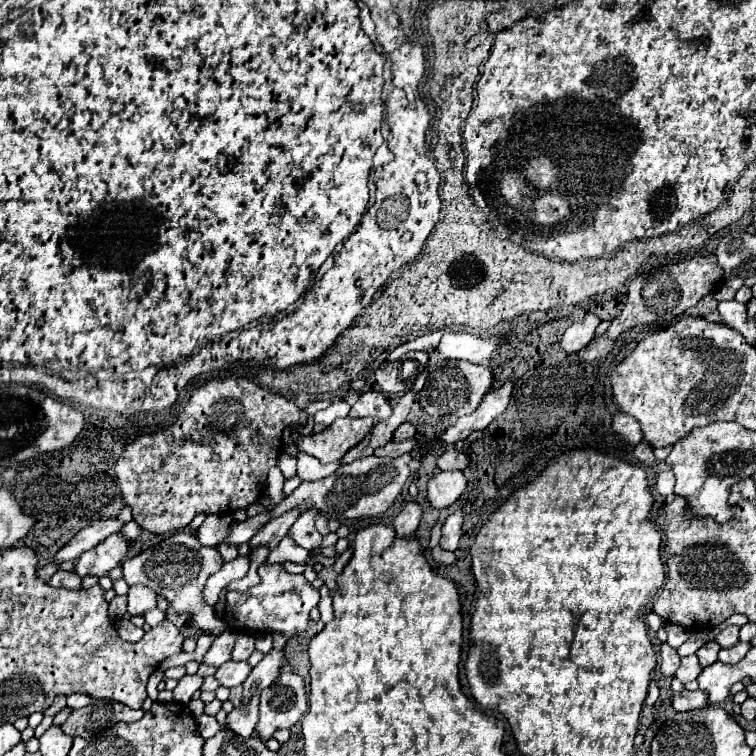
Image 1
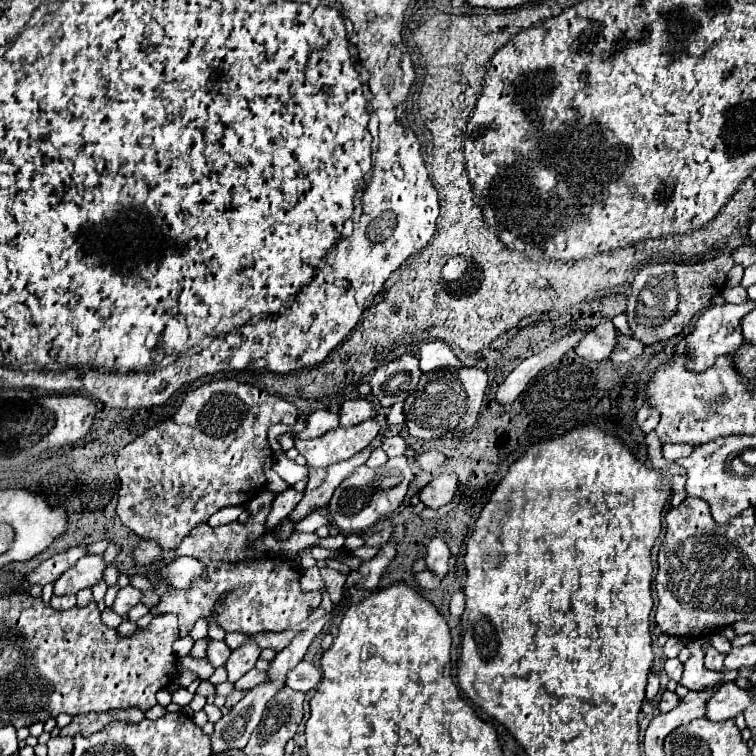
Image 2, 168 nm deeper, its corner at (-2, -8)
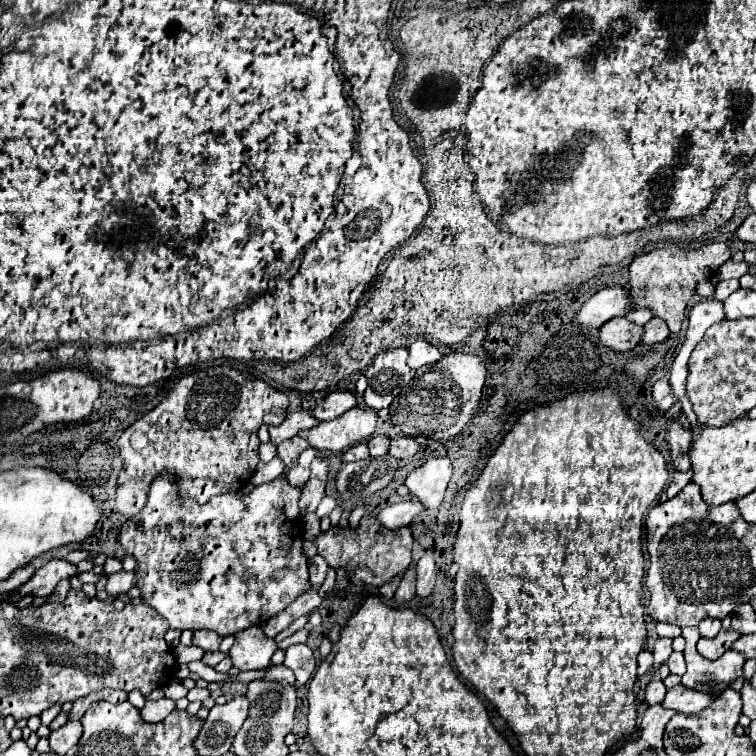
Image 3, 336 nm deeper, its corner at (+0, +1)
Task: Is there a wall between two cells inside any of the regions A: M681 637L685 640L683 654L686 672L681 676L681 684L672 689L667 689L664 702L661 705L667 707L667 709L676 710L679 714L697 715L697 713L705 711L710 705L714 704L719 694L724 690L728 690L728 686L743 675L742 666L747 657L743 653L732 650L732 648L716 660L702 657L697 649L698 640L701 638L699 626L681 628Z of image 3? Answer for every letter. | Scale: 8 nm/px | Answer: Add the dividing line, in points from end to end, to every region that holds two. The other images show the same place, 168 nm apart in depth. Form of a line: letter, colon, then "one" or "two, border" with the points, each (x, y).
A: two, border (680, 684), (692, 689), (703, 690), (706, 693), (716, 692), (718, 694)

